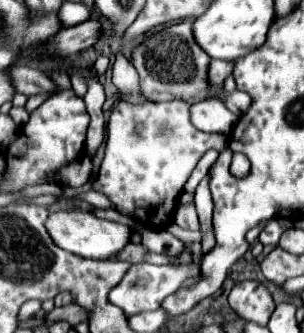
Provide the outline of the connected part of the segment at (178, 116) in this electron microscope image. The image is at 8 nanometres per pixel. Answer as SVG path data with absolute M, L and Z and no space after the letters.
M182 100L142 106L118 102L108 120L106 156L92 180L92 190L104 194L112 202L114 210L144 226L168 226L178 196L184 192L184 184L202 154L210 148L224 150L228 144L226 140L220 140L218 134L206 134L194 128L188 108L190 104Z

